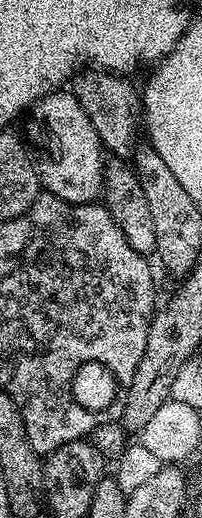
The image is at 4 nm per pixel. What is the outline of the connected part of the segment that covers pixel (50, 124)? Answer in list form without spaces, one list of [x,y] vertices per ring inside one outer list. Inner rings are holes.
[[[72,91],[50,92],[33,105],[31,115],[33,117],[30,118],[24,135],[35,149],[40,187],[48,195],[63,202],[91,204],[100,201],[105,186],[107,156],[99,134],[95,134],[95,126],[91,126],[91,118],[83,114],[83,106],[79,106]]]

